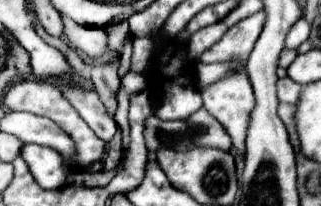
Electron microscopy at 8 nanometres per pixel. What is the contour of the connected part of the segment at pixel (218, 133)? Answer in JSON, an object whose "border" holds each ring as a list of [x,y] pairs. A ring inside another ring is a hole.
{"border":[[[205,108],[195,112],[187,122],[163,122],[157,116],[147,118],[145,140],[151,152],[163,146],[173,150],[189,150],[193,146],[217,148],[225,152],[231,150],[231,138]]]}

